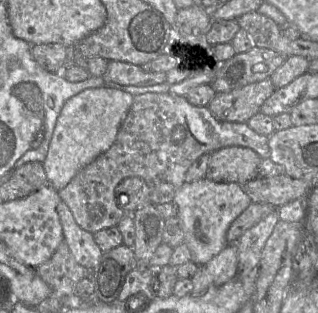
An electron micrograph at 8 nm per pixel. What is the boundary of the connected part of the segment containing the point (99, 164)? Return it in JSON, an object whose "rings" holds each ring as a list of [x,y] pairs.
{"rings":[[[169,92],[134,95],[112,146],[80,170],[58,193],[77,224],[94,234],[117,226],[127,214],[115,200],[115,188],[123,179],[142,178],[152,191],[152,204],[168,203],[185,183],[186,172],[198,158],[229,146],[251,148],[262,159],[270,158],[269,137],[258,134],[246,122],[219,121],[207,106],[194,106],[186,97]]]}

